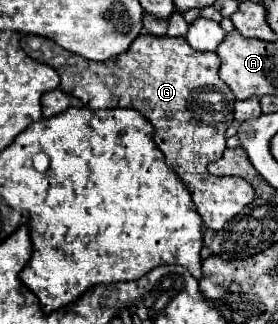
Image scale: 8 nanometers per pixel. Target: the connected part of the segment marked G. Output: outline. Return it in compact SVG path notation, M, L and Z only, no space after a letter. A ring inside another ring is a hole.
M140 33L132 45L130 51L106 59L106 61L88 61L84 57L78 57L74 53L64 51L58 43L40 37L40 35L24 35L20 37L20 47L36 61L42 61L50 67L54 67L60 75L60 89L76 95L84 107L88 109L110 109L110 107L132 107L142 111L142 115L152 123L154 127L154 143L162 149L168 167L182 179L186 189L192 195L192 201L204 221L206 227L218 231L224 227L224 223L232 217L236 217L246 205L254 199L254 189L248 181L242 177L214 177L208 173L206 165L220 159L226 149L226 129L234 121L234 93L228 89L226 83L218 77L220 59L216 53L202 53L194 51L184 37L156 37L150 33Z

